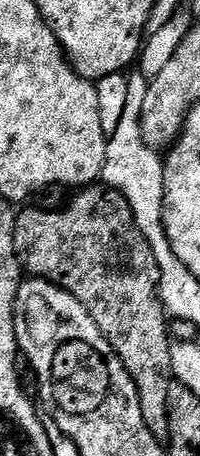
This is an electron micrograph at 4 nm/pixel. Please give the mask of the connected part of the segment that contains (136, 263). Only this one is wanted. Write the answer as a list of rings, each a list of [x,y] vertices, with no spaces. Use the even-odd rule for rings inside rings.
[[[88,185],[82,188],[76,195],[79,196],[64,211],[22,212],[20,210],[18,212],[18,219],[16,221],[16,249],[22,266],[25,268],[28,276],[36,279],[47,279],[51,283],[56,283],[59,287],[65,287],[70,295],[77,297],[77,301],[81,301],[81,305],[87,307],[89,317],[93,317],[93,321],[101,329],[101,333],[109,341],[109,345],[117,353],[119,360],[125,365],[125,369],[137,389],[137,397],[141,401],[141,417],[145,417],[145,425],[149,429],[149,433],[153,433],[153,437],[157,440],[170,440],[169,385],[173,382],[171,373],[171,348],[173,346],[173,339],[169,334],[169,316],[163,309],[162,301],[159,300],[161,273],[157,265],[157,257],[153,257],[153,249],[149,249],[149,241],[145,241],[145,233],[141,233],[141,229],[137,229],[137,221],[133,217],[133,209],[129,209],[129,201],[125,201],[125,197],[121,197],[121,193],[117,193],[114,189],[106,185]]]

